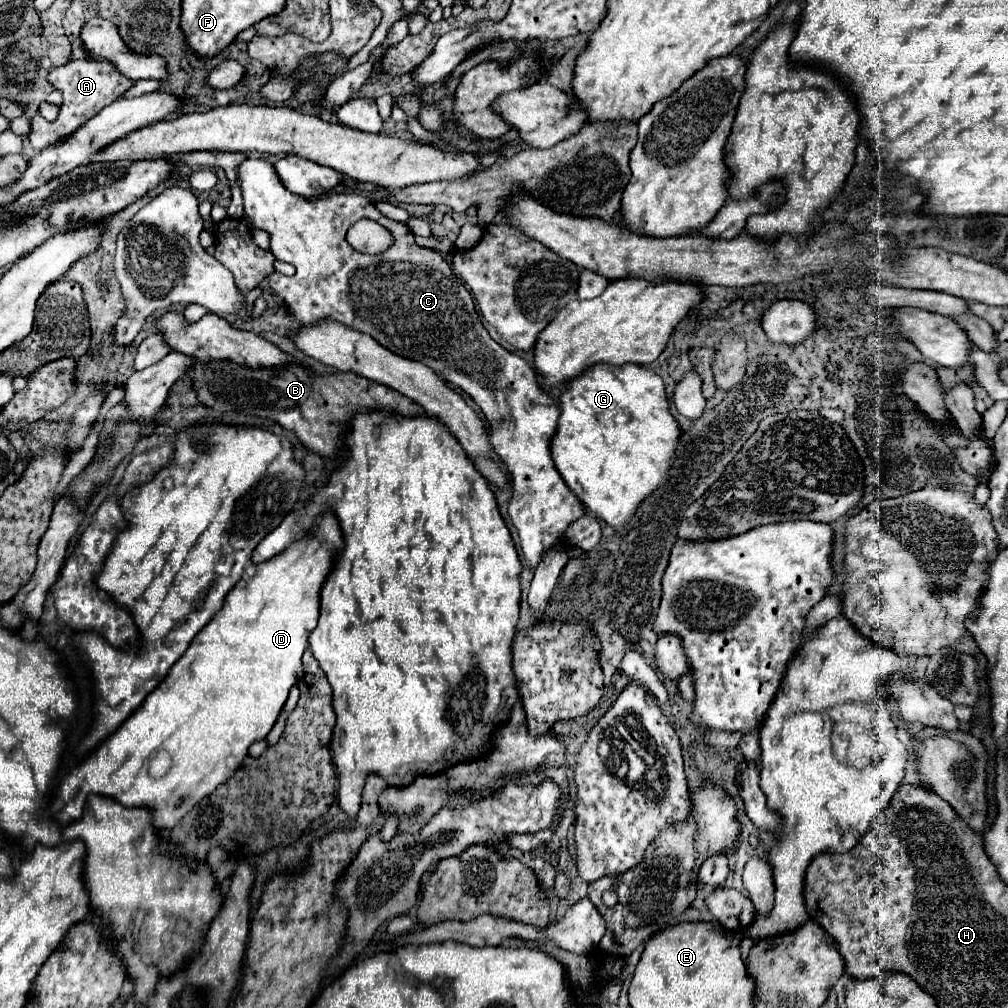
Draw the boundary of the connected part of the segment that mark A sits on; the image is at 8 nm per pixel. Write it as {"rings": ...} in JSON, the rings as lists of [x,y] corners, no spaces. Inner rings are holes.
{"rings":[[[71,60],[69,64],[51,72],[49,82],[63,92],[63,104],[59,110],[59,118],[55,122],[45,122],[40,115],[35,115],[31,120],[31,132],[27,136],[31,145],[36,150],[43,150],[49,142],[59,142],[63,136],[69,136],[75,128],[87,122],[91,116],[101,112],[107,104],[117,100],[127,88],[131,88],[131,80],[121,76],[113,64],[103,60]]]}

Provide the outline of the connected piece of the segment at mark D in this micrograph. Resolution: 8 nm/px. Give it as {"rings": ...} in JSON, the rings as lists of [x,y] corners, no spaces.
{"rings":[[[325,512],[319,516],[317,528],[301,542],[291,544],[289,550],[283,550],[279,556],[261,564],[249,562],[241,580],[225,596],[223,608],[195,636],[165,680],[59,784],[51,806],[55,820],[61,824],[77,820],[87,796],[103,794],[129,808],[141,804],[151,806],[155,814],[155,828],[165,832],[171,830],[199,800],[229,780],[247,756],[249,746],[269,734],[291,686],[297,684],[303,674],[301,656],[309,646],[309,634],[315,630],[319,620],[319,590],[333,566],[335,554],[341,548],[343,540],[339,522],[331,512]]]}

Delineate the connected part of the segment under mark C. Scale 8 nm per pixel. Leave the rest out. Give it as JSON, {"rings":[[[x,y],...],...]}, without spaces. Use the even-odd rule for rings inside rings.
{"rings":[[[255,154],[237,166],[237,178],[239,178],[241,194],[243,194],[245,214],[253,220],[255,228],[265,230],[269,234],[271,238],[269,250],[273,252],[273,256],[277,260],[293,264],[297,270],[293,276],[279,276],[277,272],[269,276],[271,288],[283,298],[291,314],[297,318],[295,324],[297,326],[313,324],[329,316],[333,320],[339,320],[343,324],[349,324],[355,330],[361,330],[373,336],[381,346],[395,352],[397,356],[423,362],[425,366],[435,370],[439,376],[443,376],[443,380],[467,392],[487,416],[491,424],[489,436],[491,436],[493,450],[499,454],[499,458],[503,460],[503,464],[513,476],[515,492],[509,502],[509,516],[513,526],[519,532],[519,544],[521,544],[527,568],[535,570],[547,550],[555,546],[563,546],[563,548],[569,546],[565,540],[567,538],[565,532],[571,526],[571,522],[579,520],[585,512],[579,498],[563,482],[551,458],[551,440],[557,428],[559,408],[537,384],[537,376],[531,370],[531,366],[517,354],[501,348],[489,336],[489,332],[479,320],[471,294],[461,284],[461,280],[453,274],[447,260],[431,248],[417,246],[413,232],[405,224],[383,216],[365,196],[341,192],[341,194],[331,194],[327,198],[305,200],[303,196],[289,192],[281,184],[275,172],[275,166]],[[361,218],[377,220],[381,226],[385,226],[393,234],[395,242],[387,252],[371,256],[371,254],[357,252],[353,246],[347,244],[345,240],[347,228]]]}

